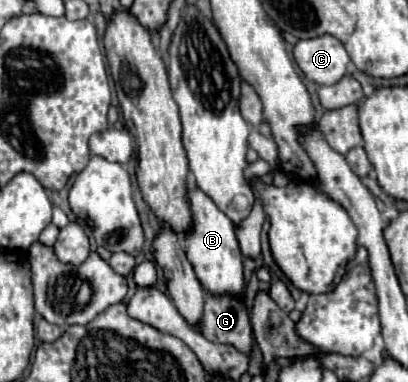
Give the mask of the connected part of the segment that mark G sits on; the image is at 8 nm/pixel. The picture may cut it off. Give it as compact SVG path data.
M207 294L203 306L201 334L211 342L233 344L241 352L251 352L251 324L243 298L231 294Z

